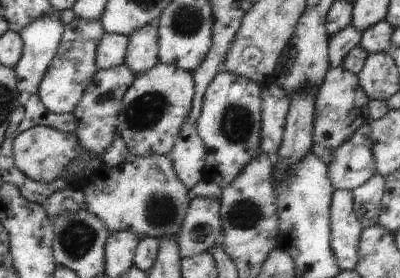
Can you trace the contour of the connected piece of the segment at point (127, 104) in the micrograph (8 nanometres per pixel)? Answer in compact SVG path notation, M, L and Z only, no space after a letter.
M158 64L148 73L137 75L122 98L117 133L130 150L132 157L142 155L167 156L188 117L195 94L193 75L171 65Z

